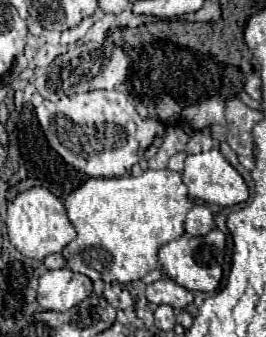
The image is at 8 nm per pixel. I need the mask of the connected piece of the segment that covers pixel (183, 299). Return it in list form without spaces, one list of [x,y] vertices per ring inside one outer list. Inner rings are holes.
[[[165,277],[161,281],[155,281],[147,285],[147,299],[155,305],[171,305],[175,309],[185,309],[189,303],[193,303],[193,293],[185,287],[177,285],[173,279]]]

